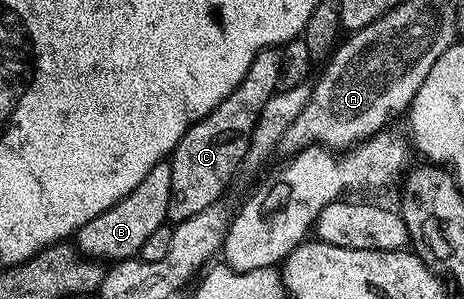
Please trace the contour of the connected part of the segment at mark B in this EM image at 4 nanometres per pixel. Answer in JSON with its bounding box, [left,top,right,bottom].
[73,164,172,263]

